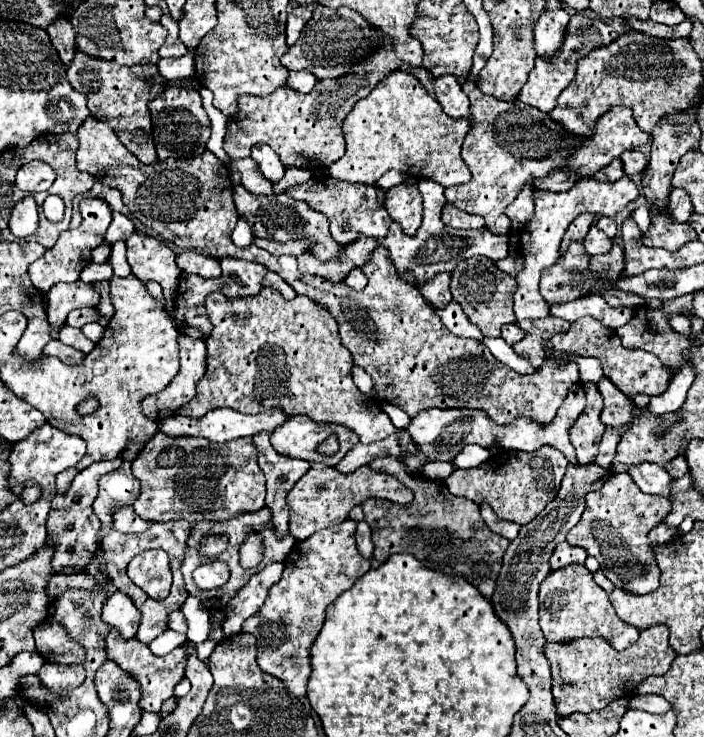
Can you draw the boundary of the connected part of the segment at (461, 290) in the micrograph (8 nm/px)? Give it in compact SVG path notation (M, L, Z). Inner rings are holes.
M470 257L462 261L452 271L450 291L456 303L464 309L466 317L478 325L482 335L486 337L500 337L500 329L506 323L514 323L514 311L512 311L512 297L516 293L516 277L500 271L494 261L488 257Z

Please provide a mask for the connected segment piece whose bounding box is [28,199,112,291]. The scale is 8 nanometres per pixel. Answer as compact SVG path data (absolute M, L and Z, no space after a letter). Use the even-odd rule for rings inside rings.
M84 199L80 203L80 213L82 213L82 225L78 229L70 229L70 231L64 231L56 245L52 249L48 249L38 261L34 261L28 269L30 273L30 279L34 283L36 289L40 291L48 291L52 285L64 281L64 283L76 283L78 277L80 277L80 271L90 263L90 251L92 247L100 245L104 241L104 233L112 221L112 211L110 207L100 201L100 199Z

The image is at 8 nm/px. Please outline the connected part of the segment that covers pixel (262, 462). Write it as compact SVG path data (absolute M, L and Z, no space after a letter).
M258 433L252 439L258 449L258 465L266 475L266 507L272 509L272 523L276 527L276 533L284 535L288 531L286 493L308 471L310 463L304 459L294 459L276 453L270 443L270 433Z

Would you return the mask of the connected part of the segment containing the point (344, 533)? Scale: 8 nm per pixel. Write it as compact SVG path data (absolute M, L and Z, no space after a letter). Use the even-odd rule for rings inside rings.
M346 519L296 543L284 561L282 579L270 587L264 607L242 625L242 633L252 633L256 637L258 667L282 679L294 697L306 695L306 681L310 675L308 651L322 629L324 609L372 567L370 559L362 557L356 549L354 531L356 521Z

